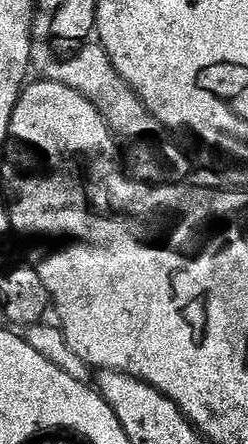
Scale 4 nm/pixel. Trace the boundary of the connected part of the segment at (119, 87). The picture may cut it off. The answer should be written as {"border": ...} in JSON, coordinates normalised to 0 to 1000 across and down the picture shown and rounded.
{"border":[[[367,90],[323,101],[306,122],[270,122],[250,131],[222,122],[206,104],[125,106],[125,144],[161,178],[230,189],[262,189],[270,198],[294,198],[302,207],[327,207],[343,225],[359,225],[407,252],[407,261],[431,273],[431,284],[484,311],[508,315],[593,315],[645,300],[641,273],[585,243],[577,227],[536,207],[536,198],[472,162],[440,117],[395,92]]]}

